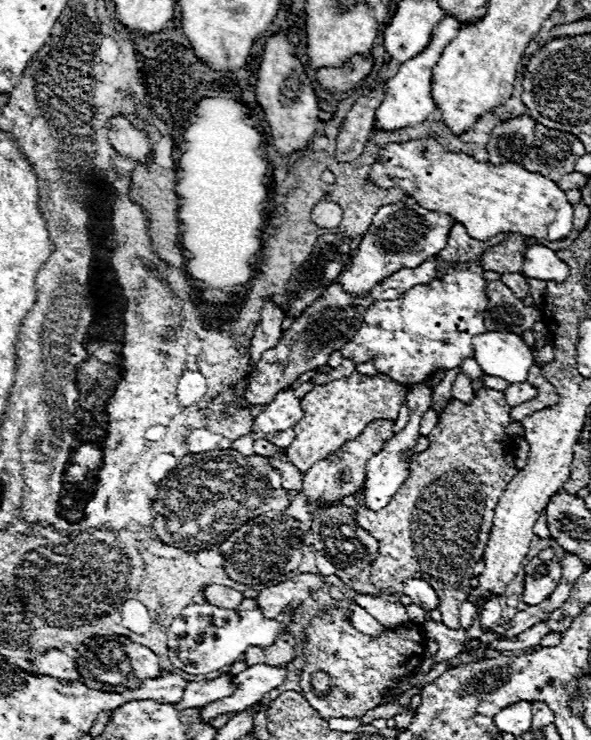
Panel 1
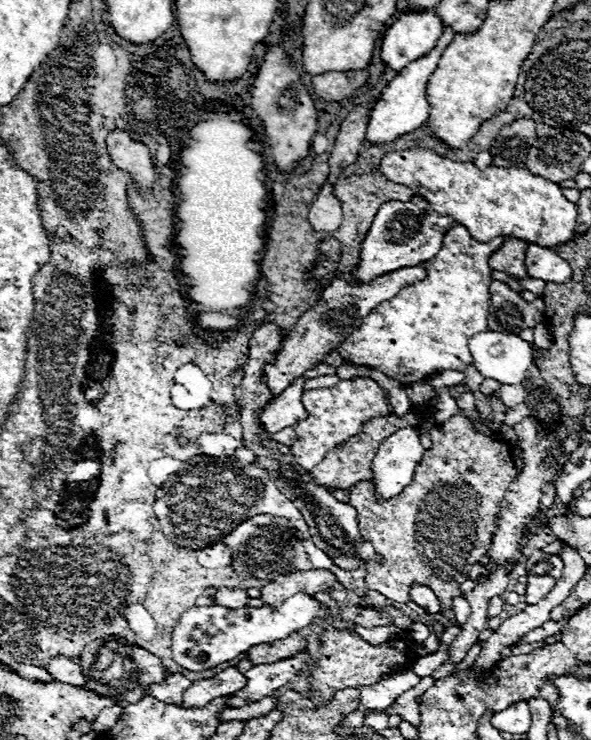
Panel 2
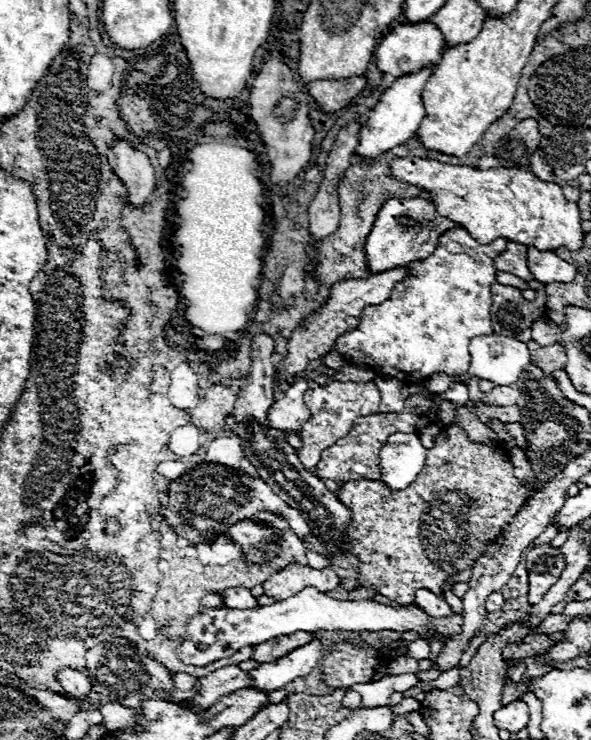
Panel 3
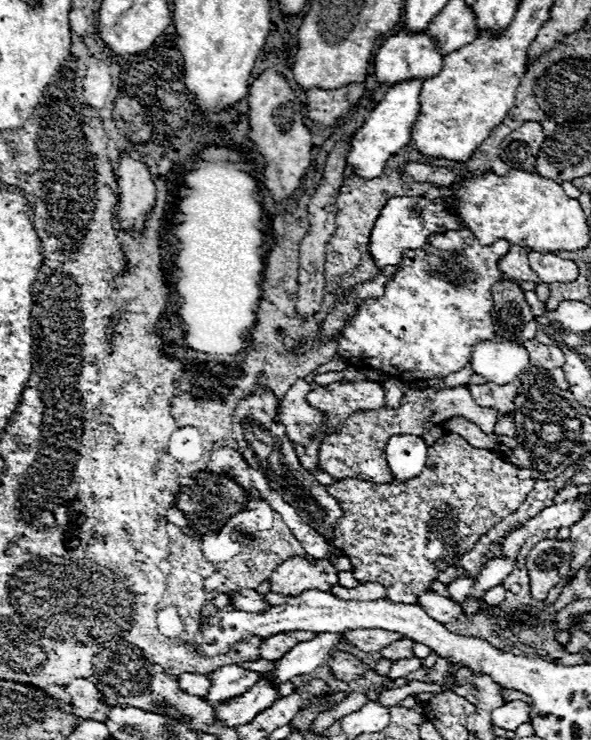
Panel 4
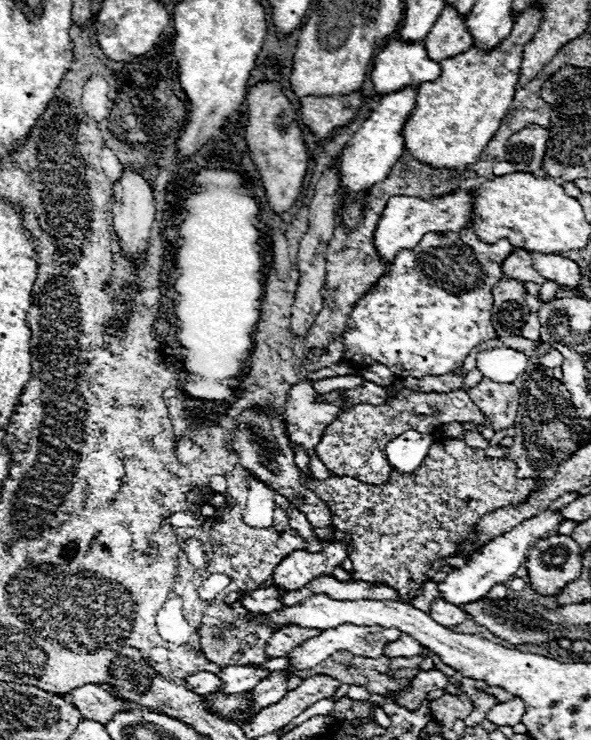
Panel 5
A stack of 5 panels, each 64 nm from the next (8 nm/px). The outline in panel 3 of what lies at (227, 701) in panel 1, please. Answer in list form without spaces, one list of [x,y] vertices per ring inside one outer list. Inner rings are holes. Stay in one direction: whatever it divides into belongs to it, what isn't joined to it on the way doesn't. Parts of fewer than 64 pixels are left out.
[[[312,640],[310,644],[296,648],[292,654],[286,654],[276,662],[266,662],[260,668],[250,670],[254,678],[254,686],[266,692],[272,692],[286,686],[298,676],[310,674],[312,668],[316,668],[316,664],[322,658],[322,652],[324,652],[322,646],[324,646],[322,640]]]

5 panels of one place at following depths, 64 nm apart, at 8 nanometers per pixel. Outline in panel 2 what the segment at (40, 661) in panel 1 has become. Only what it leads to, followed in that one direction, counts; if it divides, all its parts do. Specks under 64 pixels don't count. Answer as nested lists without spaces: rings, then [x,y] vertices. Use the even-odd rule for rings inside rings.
[[[56,658],[46,666],[46,670],[50,672],[50,676],[54,680],[60,680],[62,684],[76,684],[76,688],[86,686],[86,678],[82,674],[82,668],[74,660]]]

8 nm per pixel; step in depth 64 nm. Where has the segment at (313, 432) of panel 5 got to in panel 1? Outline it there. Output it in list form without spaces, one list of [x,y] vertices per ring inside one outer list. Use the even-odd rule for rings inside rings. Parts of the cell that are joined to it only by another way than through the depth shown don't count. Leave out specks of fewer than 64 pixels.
[[[294,388],[280,392],[264,410],[252,420],[252,432],[278,432],[292,428],[298,420],[304,418],[300,398],[294,394]]]

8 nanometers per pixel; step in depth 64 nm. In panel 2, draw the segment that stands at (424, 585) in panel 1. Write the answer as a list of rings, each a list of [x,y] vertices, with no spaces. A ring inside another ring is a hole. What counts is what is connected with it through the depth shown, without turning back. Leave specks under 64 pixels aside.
[[[414,584],[412,590],[410,590],[410,598],[412,598],[414,604],[418,604],[420,608],[424,608],[430,614],[438,614],[440,612],[440,602],[438,602],[436,594],[428,586]]]

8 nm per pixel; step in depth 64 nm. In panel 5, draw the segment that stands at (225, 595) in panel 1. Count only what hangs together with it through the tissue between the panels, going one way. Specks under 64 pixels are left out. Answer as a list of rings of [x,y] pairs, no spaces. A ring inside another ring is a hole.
[[[276,586],[258,588],[252,592],[246,592],[240,602],[252,614],[268,614],[268,612],[278,612],[280,608],[284,608],[284,604],[280,602],[282,594],[286,594],[286,592],[282,588],[276,588]]]

